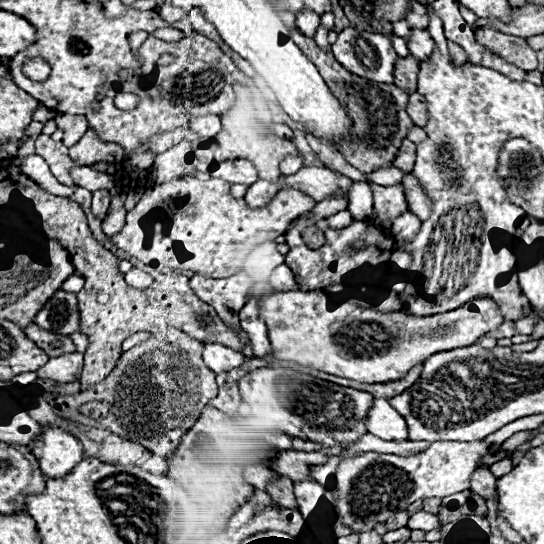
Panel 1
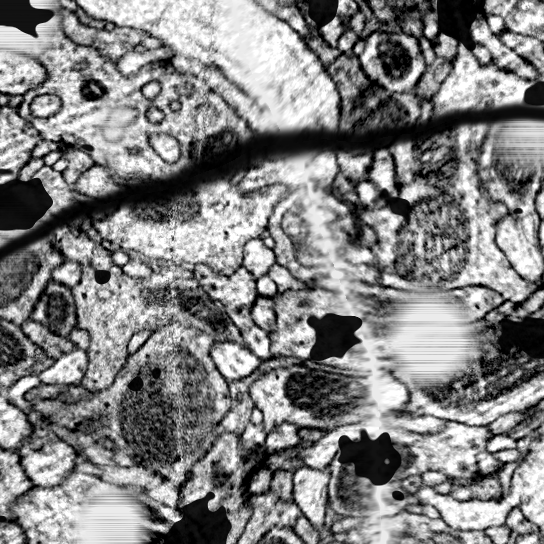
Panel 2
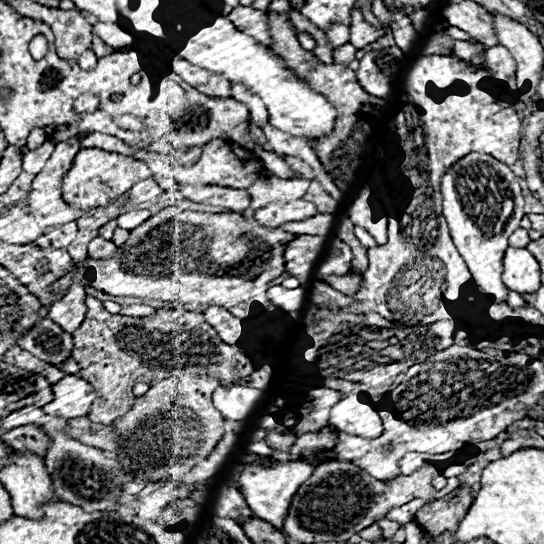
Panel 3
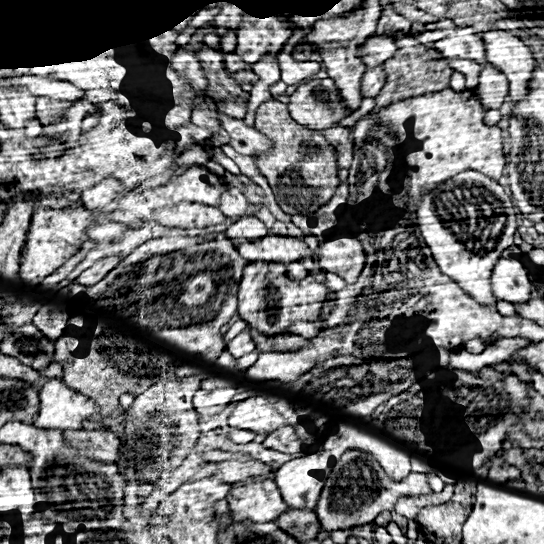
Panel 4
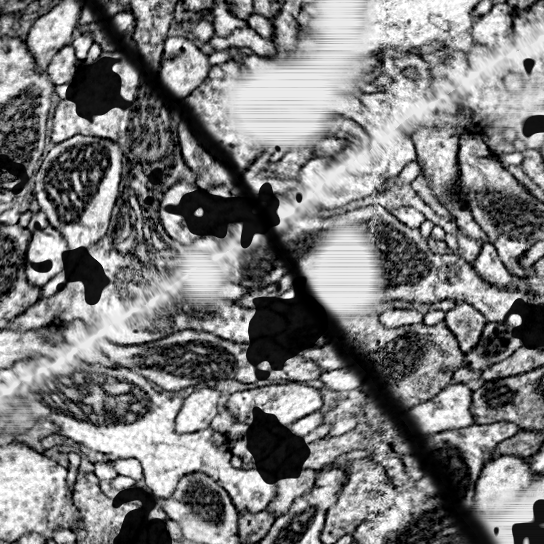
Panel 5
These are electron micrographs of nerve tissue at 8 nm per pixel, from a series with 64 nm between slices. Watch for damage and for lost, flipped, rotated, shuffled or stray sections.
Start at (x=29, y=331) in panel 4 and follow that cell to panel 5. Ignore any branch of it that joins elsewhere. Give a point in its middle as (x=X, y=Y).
(x=494, y=345)

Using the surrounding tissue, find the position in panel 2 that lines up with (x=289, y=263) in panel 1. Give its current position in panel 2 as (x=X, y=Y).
(x=281, y=257)

